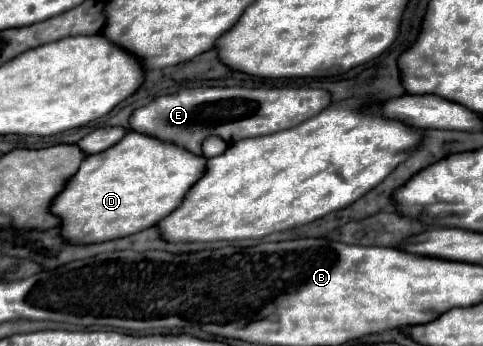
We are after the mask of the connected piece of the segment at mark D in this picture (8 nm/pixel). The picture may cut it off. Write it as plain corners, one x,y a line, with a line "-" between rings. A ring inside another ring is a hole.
128,132
104,152
86,156
74,180
54,200
54,214
62,220
62,238
70,244
100,244
154,226
174,212
190,186
202,176
206,158
198,158
170,142
158,142

